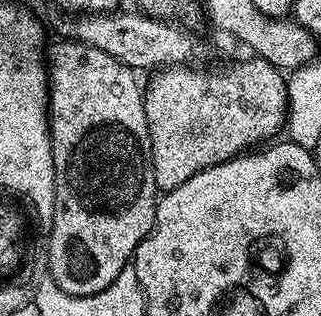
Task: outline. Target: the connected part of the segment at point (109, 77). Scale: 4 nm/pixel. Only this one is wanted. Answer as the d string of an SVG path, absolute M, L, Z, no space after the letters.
M63 39L48 52L48 119L50 122L50 158L52 161L52 183L54 185L54 218L49 221L50 245L46 248L46 264L50 267L49 279L73 296L87 296L104 290L131 263L139 242L152 230L154 210L158 187L154 181L154 167L150 161L150 135L148 134L148 118L144 114L144 88L136 77L135 69L124 66L112 58L112 54L104 54L104 50L96 50L87 44L79 44L76 40Z

